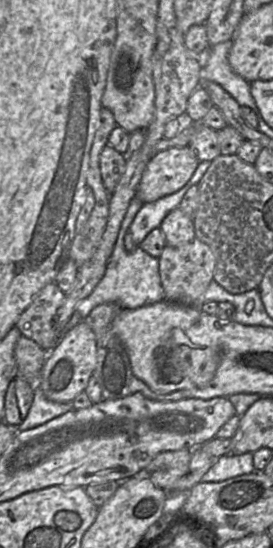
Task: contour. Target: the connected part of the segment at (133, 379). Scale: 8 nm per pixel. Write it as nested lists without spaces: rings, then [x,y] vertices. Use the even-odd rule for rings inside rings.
[[[103,303],[93,308],[89,315],[83,319],[83,322],[89,325],[96,337],[97,364],[92,375],[97,378],[100,384],[102,399],[116,400],[134,393],[141,393],[146,398],[157,401],[179,401],[187,398],[187,392],[184,390],[168,394],[156,393],[133,374],[127,348],[112,328],[114,318],[121,310],[122,308],[115,303]]]

